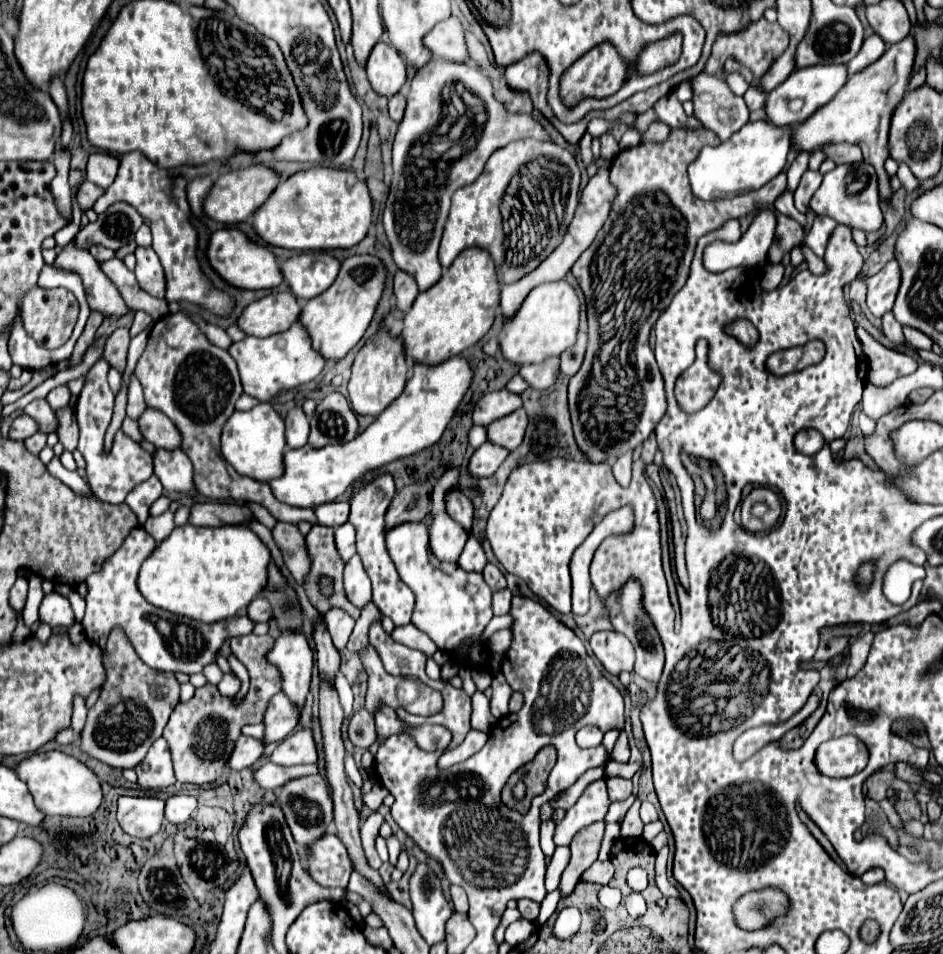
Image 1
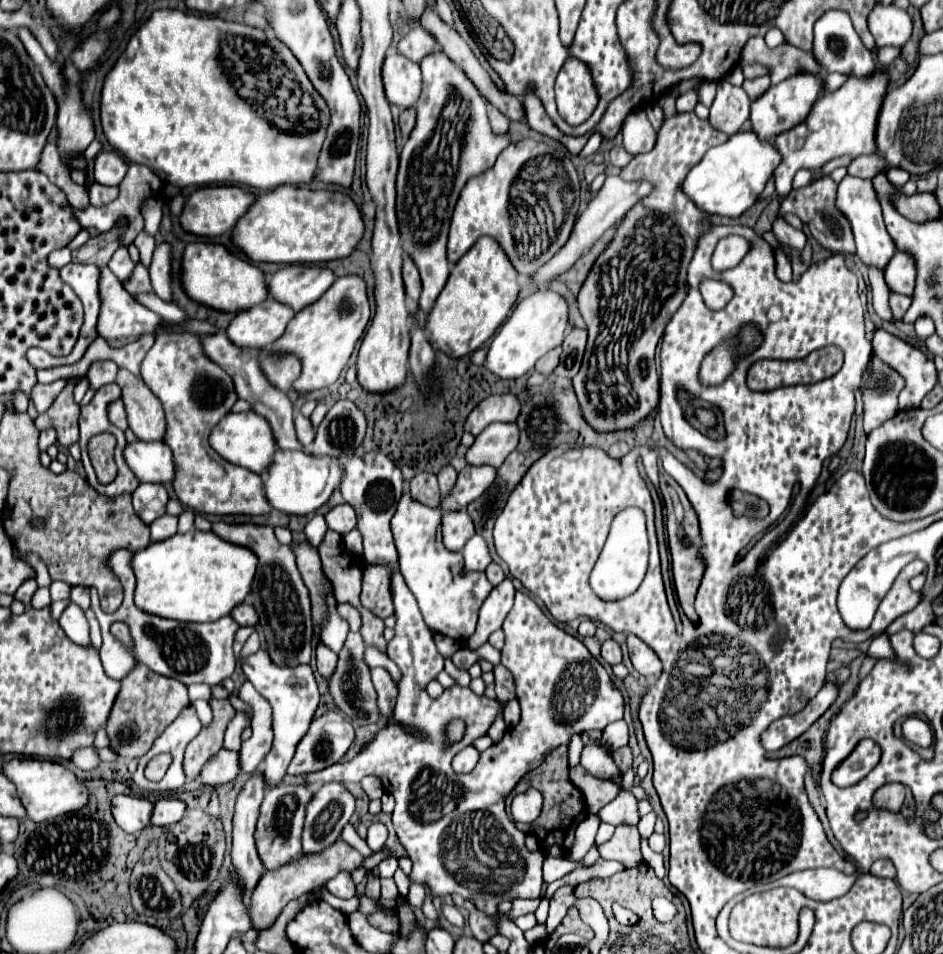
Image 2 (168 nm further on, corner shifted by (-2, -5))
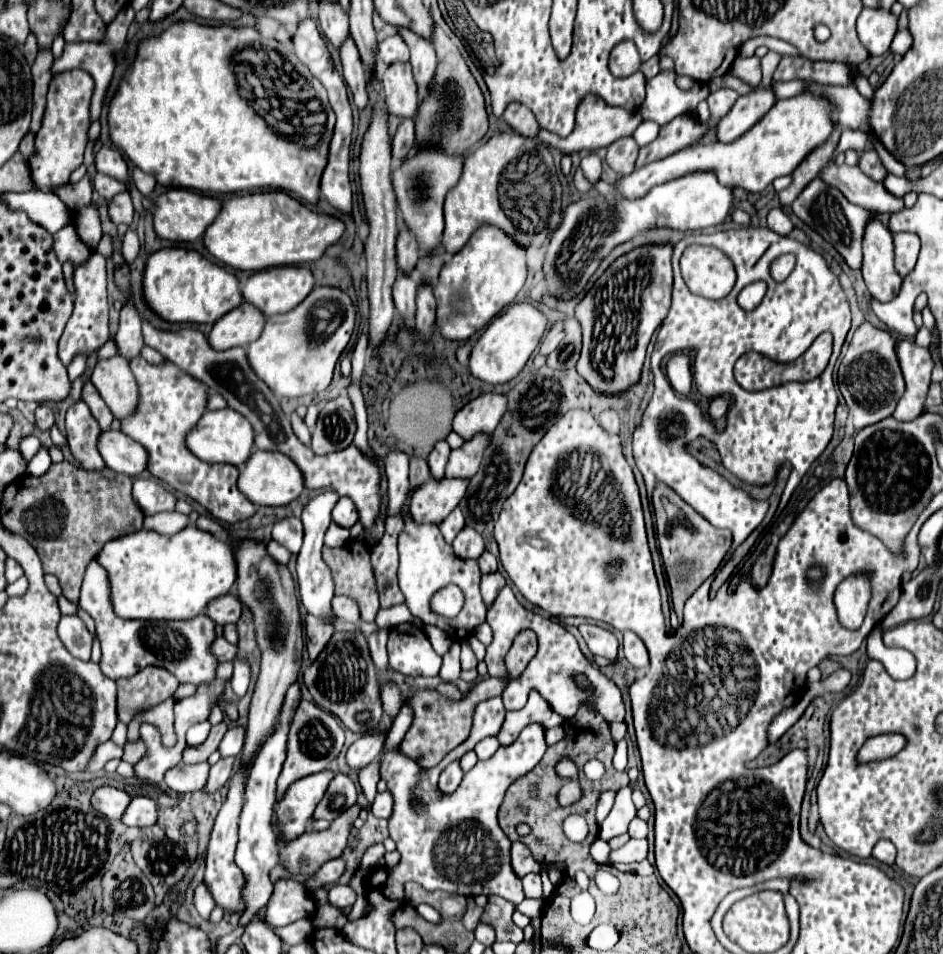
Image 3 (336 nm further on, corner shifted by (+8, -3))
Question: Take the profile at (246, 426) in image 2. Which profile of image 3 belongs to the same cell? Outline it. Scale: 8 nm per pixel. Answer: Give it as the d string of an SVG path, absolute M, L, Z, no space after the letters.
M231 407L219 411L205 411L195 429L187 435L187 447L193 455L201 457L209 463L229 463L241 467L245 459L249 459L249 451L253 451L253 427L251 423Z

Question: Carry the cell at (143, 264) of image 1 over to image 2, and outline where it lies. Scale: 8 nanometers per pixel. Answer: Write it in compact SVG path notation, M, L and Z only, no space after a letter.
M141 231L141 233L137 235L137 239L135 239L135 245L137 245L139 253L141 253L141 261L143 261L145 265L149 265L149 263L151 263L153 249L155 249L155 239L153 239L149 233Z

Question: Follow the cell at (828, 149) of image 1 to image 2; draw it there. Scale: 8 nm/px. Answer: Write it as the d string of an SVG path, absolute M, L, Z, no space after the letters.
M871 153L871 155L855 157L847 171L849 171L849 175L861 177L861 179L873 179L875 175L879 175L887 169L889 169L889 165L879 157L879 153Z

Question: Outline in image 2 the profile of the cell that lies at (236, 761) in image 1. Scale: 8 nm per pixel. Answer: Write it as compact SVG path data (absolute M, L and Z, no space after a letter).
M221 749L207 761L207 765L203 765L199 783L215 787L233 781L237 775L239 775L239 755L235 751Z

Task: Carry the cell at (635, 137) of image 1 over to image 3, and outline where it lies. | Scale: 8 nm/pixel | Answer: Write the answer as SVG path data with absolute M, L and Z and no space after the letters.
M643 121L643 123L633 131L631 137L635 139L635 143L637 143L639 147L643 147L643 145L649 145L651 141L655 141L657 135L659 135L659 125L653 123L653 121Z

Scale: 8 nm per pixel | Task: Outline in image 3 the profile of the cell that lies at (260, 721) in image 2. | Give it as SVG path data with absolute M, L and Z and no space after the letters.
M225 757L225 759L219 759L213 767L211 767L211 773L209 773L209 783L207 783L207 791L215 791L215 789L221 789L229 779L231 779L231 773L233 773L233 767L235 767L235 761L237 757Z

